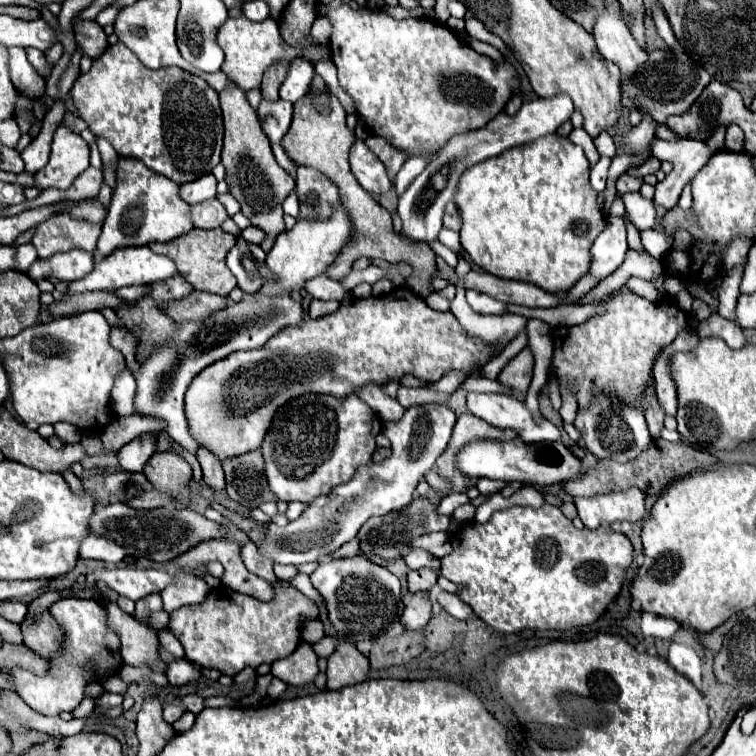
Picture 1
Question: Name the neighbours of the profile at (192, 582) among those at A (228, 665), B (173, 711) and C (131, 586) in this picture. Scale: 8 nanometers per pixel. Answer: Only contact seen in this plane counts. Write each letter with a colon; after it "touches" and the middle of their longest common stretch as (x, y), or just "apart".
A: touches (190, 606)
B: apart
C: touches (167, 585)

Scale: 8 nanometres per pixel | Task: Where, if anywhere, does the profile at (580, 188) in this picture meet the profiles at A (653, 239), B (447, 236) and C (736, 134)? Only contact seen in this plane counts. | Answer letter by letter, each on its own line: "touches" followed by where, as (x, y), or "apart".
A: apart
B: touches (460, 242)
C: apart

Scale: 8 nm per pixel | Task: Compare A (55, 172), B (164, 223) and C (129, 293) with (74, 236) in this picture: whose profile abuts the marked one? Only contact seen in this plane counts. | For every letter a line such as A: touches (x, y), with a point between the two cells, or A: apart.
A: apart
B: touches (98, 239)
C: apart

